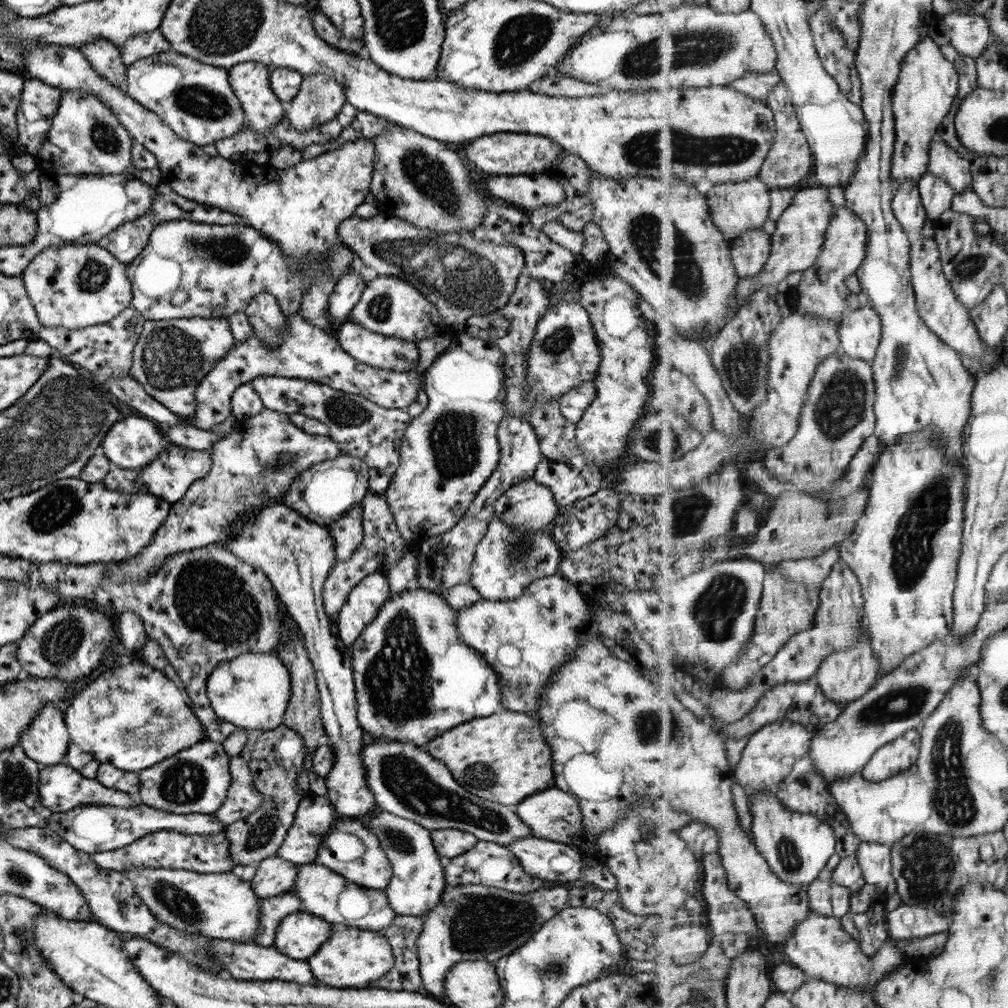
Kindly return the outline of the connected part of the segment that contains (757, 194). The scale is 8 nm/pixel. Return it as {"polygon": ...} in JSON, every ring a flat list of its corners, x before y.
{"polygon":[[759,175,741,182,717,184,707,189,706,192,713,223,720,228,728,241,739,238,750,230,763,228,764,224,768,223,770,209,772,208,771,187,765,184,765,181,761,180]]}

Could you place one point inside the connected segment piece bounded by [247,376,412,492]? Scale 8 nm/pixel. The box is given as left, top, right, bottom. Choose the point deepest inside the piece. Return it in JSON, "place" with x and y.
{"place":[362,429]}

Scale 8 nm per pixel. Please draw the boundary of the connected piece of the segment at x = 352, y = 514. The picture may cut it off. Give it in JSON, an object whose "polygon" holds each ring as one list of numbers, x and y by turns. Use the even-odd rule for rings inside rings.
{"polygon":[[356,505,329,525,328,531,335,546,336,563,349,559,361,540,360,512,360,505]]}

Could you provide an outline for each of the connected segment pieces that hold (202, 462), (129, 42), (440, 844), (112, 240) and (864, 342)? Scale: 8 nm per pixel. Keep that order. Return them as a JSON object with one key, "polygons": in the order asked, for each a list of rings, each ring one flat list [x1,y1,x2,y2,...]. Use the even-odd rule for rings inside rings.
{"polygons":[[[170,445,143,468,129,470,112,466,101,482,105,485,105,488,111,488,117,492,144,492,157,496,165,502,175,504,194,480,199,480,202,476,205,476,205,473,210,469,210,464,209,451]],[[159,29,151,32,140,32,128,36,119,46,120,59,124,65,133,64,140,58,147,58,152,54,159,54,171,50,170,44,161,36]],[[451,828,431,830,434,851,445,860,455,858,469,850,478,840,469,834]],[[146,217,120,224,110,234,101,237,95,243,104,248,119,262,128,263,140,254,147,242,153,223]],[[851,274,845,284,850,293,859,296,861,306,859,309,850,310,841,319,841,351,849,357,873,362,882,339,880,314,868,305,868,298,863,294,857,276]]]}

